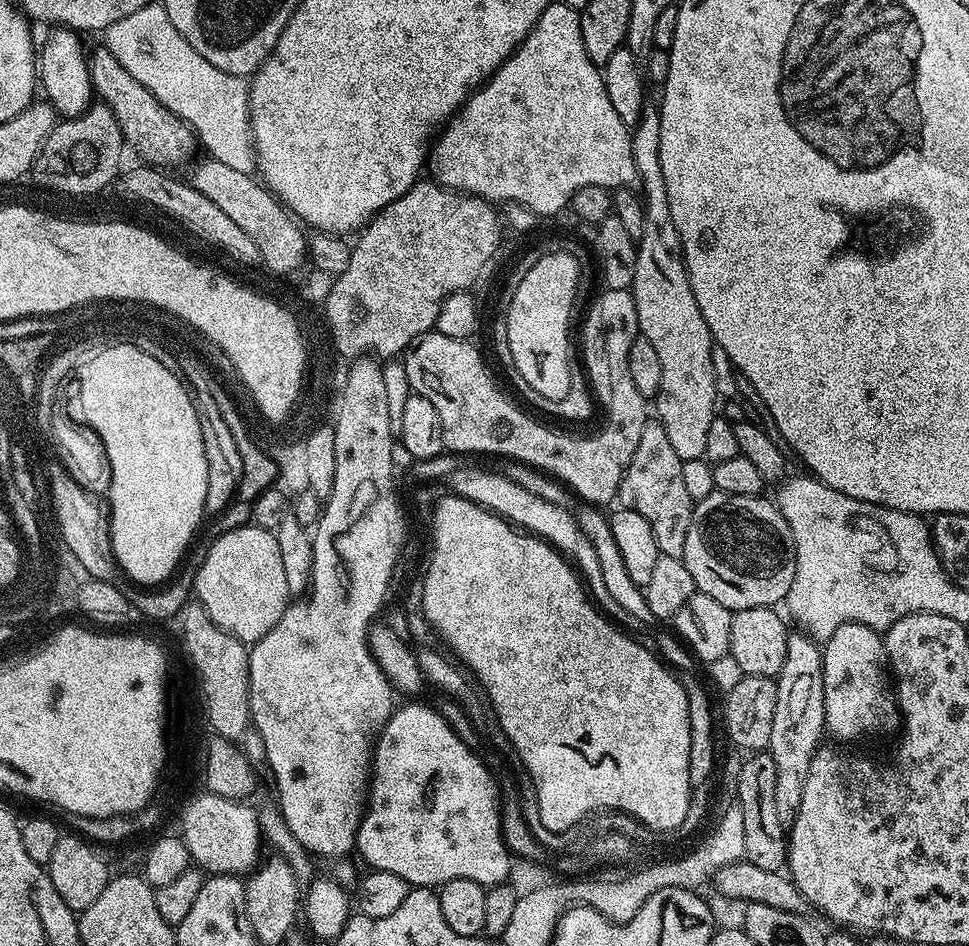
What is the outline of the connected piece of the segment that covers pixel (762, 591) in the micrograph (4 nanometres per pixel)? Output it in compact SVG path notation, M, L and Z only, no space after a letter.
M712 492L705 500L695 501L690 518L690 528L686 530L686 546L684 547L683 561L686 570L690 570L690 578L694 578L697 589L704 592L714 602L726 606L730 610L742 608L766 608L776 606L787 597L790 586L794 582L794 570L796 569L796 548L792 545L792 531L786 522L786 518L780 513L779 507L771 499L764 500L760 496L731 496L729 492Z

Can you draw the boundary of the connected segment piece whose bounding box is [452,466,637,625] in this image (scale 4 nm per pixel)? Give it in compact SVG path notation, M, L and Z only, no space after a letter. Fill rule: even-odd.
M475 466L458 471L454 476L456 486L452 488L453 493L466 500L473 501L481 507L501 515L509 523L539 536L563 555L570 558L574 556L578 560L578 562L576 561L577 567L579 568L580 566L581 568L579 568L579 571L588 583L589 591L596 606L617 623L623 624L622 622L624 622L635 625L637 623L635 616L630 615L608 592L604 583L604 576L602 576L600 562L598 562L598 556L596 556L596 550L584 532L580 530L573 516L566 510L554 505L553 502L548 501L543 495L539 494L538 496L526 487L508 480L504 476L484 472L480 468Z

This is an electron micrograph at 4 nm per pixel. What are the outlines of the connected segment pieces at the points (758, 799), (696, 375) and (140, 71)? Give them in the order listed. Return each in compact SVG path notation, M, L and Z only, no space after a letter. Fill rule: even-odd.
M771 753L749 755L738 772L736 803L742 810L744 856L752 865L762 870L781 871L787 863L786 829L778 822L774 789L777 786L777 768Z
M688 294L682 298L637 298L636 300L636 321L640 327L639 335L646 338L646 342L654 345L654 351L658 354L662 366L662 382L658 386L654 397L654 416L659 420L660 425L666 430L671 445L679 454L680 459L698 460L701 459L706 450L706 433L713 416L717 415L718 397L714 388L714 368L711 366L711 350L714 345L710 330L706 326L706 318L694 320L692 306L686 306Z
M149 2L142 6L142 10L134 10L134 14L118 18L118 22L110 25L103 36L103 43L110 54L114 54L118 62L122 62L124 69L134 78L138 78L138 82L142 82L142 86L146 86L146 90L150 90L150 94L154 94L175 116L191 126L211 159L226 162L226 166L231 166L233 170L242 170L249 174L257 171L256 149L252 142L252 112L248 108L249 81L243 76L226 74L226 70L218 70L218 66L206 62L206 58L202 58L202 54L198 54L198 50L194 50L194 46L190 46L190 42L186 42L182 34L178 34L163 3Z

